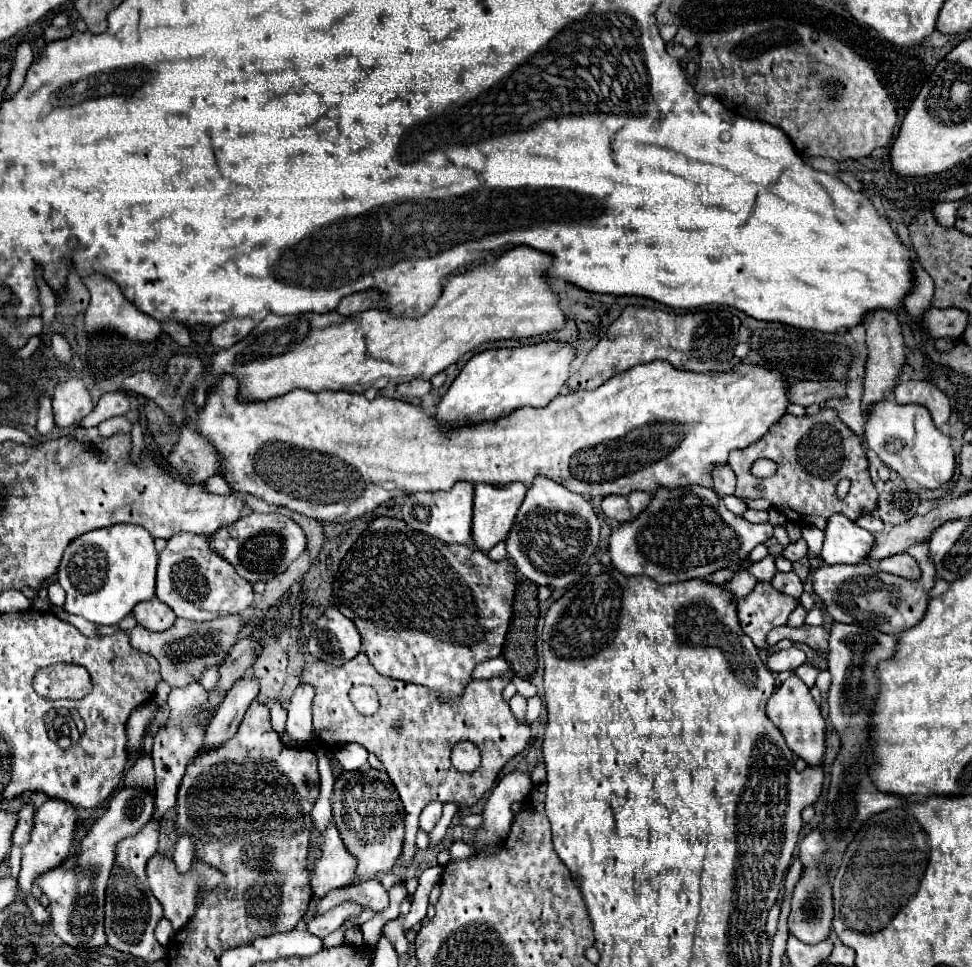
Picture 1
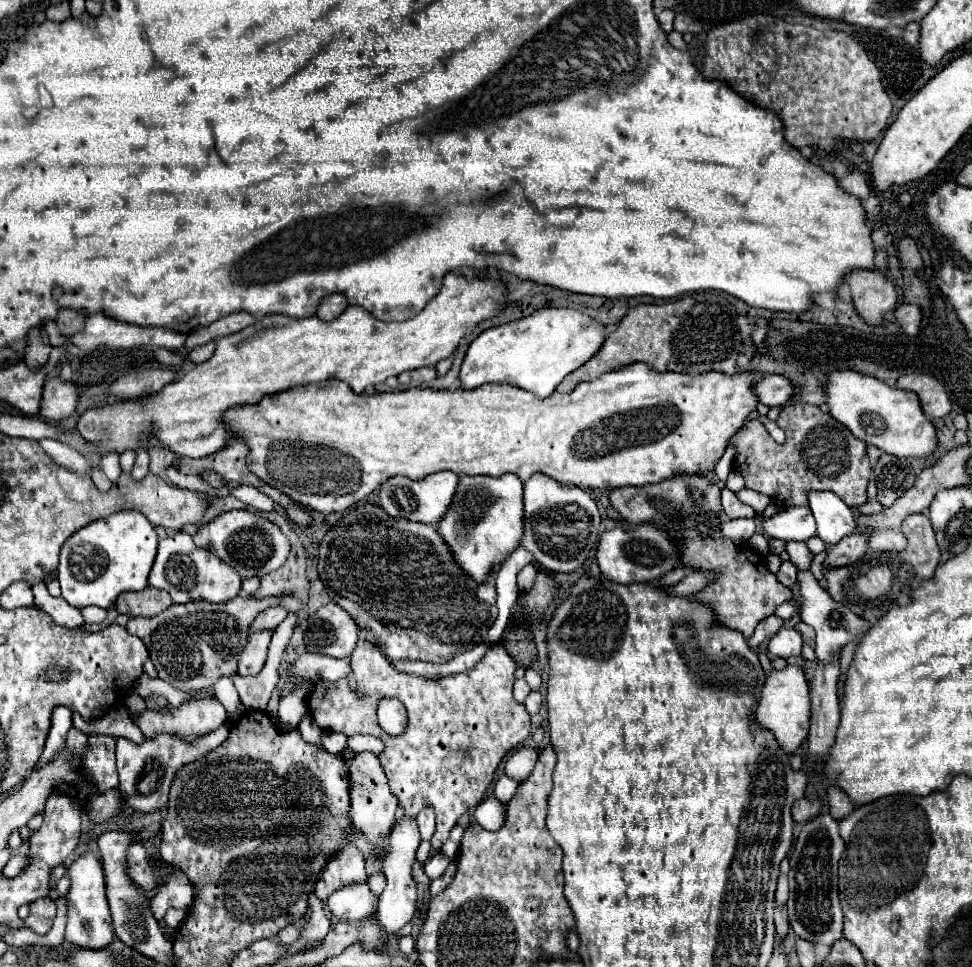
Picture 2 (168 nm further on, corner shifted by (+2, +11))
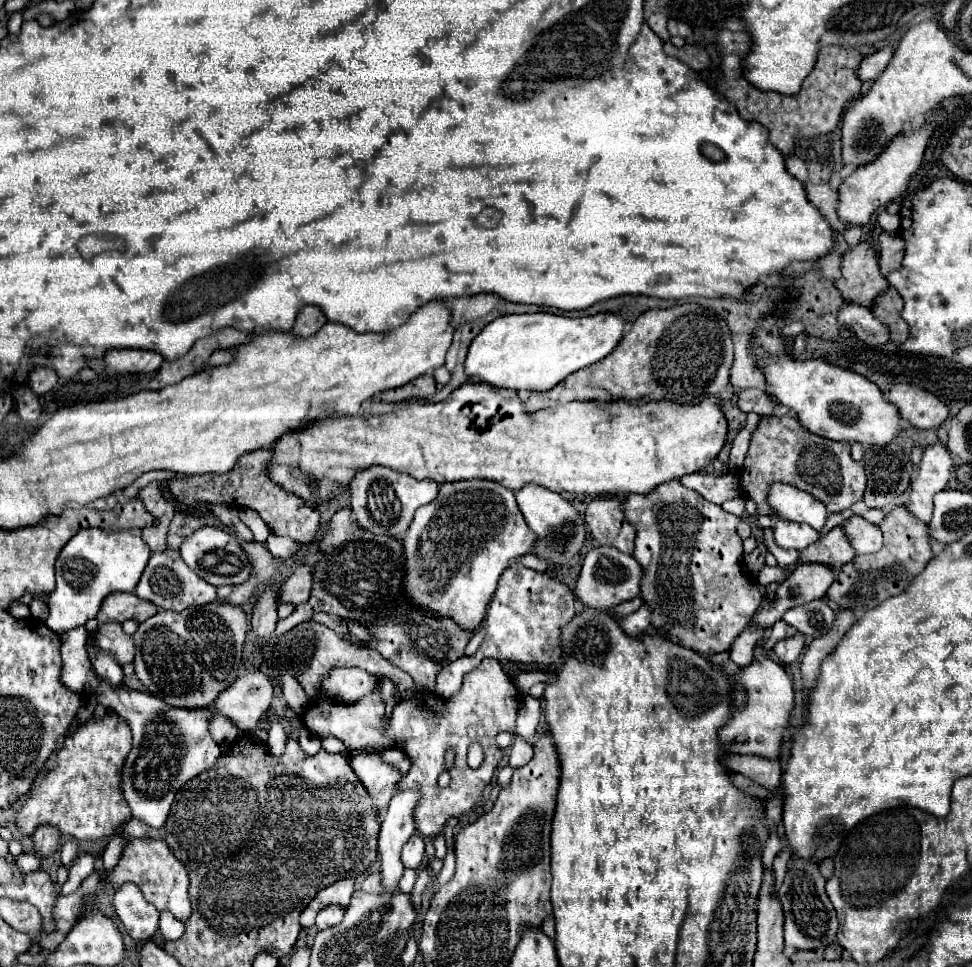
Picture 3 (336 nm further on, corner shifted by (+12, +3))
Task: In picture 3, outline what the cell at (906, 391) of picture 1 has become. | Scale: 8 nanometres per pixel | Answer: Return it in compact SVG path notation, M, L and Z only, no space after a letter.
M894 384L888 392L888 400L898 408L900 418L924 430L938 428L950 414L948 406L934 394L912 384Z

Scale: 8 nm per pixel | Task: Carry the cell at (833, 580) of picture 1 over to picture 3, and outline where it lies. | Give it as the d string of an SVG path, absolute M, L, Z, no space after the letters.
M894 508L890 510L888 518L880 524L880 530L884 534L884 548L876 554L860 554L852 562L844 564L844 568L838 572L838 576L832 582L828 598L836 602L840 608L846 608L856 614L862 614L878 604L882 604L892 594L900 594L908 582L926 568L926 564L932 558L932 550L928 544L928 526L914 518L906 508Z

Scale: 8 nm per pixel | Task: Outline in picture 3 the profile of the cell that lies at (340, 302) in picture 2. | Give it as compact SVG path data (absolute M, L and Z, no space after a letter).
M304 306L296 316L296 324L292 328L292 334L298 338L308 338L314 332L318 332L324 324L326 324L326 316L320 312L320 308Z

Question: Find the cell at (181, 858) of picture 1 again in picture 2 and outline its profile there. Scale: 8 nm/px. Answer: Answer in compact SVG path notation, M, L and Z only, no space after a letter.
M172 866L172 872L168 880L156 890L152 896L152 912L156 920L162 920L168 908L188 908L192 906L192 896L194 896L194 884L184 876L180 868Z

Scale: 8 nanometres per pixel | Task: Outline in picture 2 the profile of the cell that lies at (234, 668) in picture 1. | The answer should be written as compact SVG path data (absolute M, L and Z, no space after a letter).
M266 608L256 616L254 624L250 626L250 636L252 632L258 632L258 630L276 630L278 624L286 618L286 614L288 612L284 612L284 608Z

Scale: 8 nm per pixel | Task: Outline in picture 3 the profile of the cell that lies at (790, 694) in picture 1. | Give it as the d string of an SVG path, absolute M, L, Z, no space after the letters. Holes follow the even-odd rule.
M764 656L764 658L752 660L734 678L746 686L748 704L744 708L736 708L732 714L732 720L728 720L728 724L724 724L724 728L720 728L718 740L722 742L722 748L726 748L726 752L730 752L730 754L758 754L764 758L778 758L780 746L782 746L782 736L788 730L790 712L794 708L792 682L790 682L786 670L780 664L776 664L774 660ZM738 734L746 734L748 742L738 744L734 740Z

